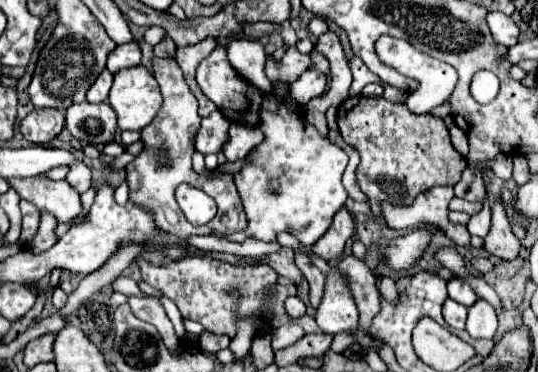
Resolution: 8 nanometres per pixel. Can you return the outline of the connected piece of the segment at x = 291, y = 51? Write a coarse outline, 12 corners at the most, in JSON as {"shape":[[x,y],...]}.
{"shape":[[288,48],[280,64],[268,58],[270,80],[292,84],[310,66],[308,54]]}

